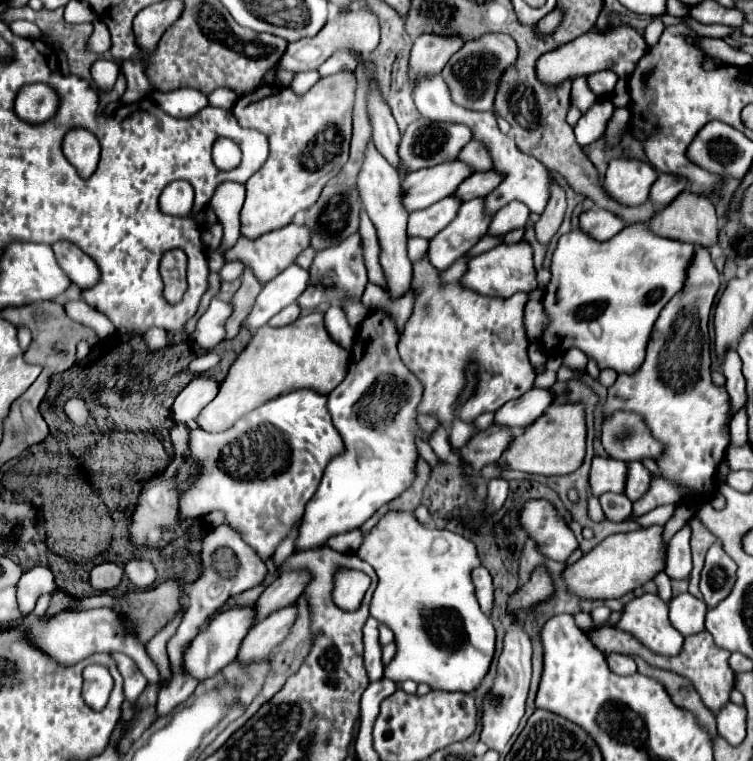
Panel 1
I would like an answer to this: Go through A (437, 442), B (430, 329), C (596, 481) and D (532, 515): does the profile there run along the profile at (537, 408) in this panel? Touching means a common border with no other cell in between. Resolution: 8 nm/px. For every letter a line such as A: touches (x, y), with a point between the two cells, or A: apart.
A: apart
B: touches (515, 398)
C: apart
D: apart

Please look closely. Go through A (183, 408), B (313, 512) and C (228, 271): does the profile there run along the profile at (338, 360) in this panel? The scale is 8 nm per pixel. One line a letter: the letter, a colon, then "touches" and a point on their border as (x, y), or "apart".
A: touches (209, 402)
B: touches (343, 378)
C: apart

